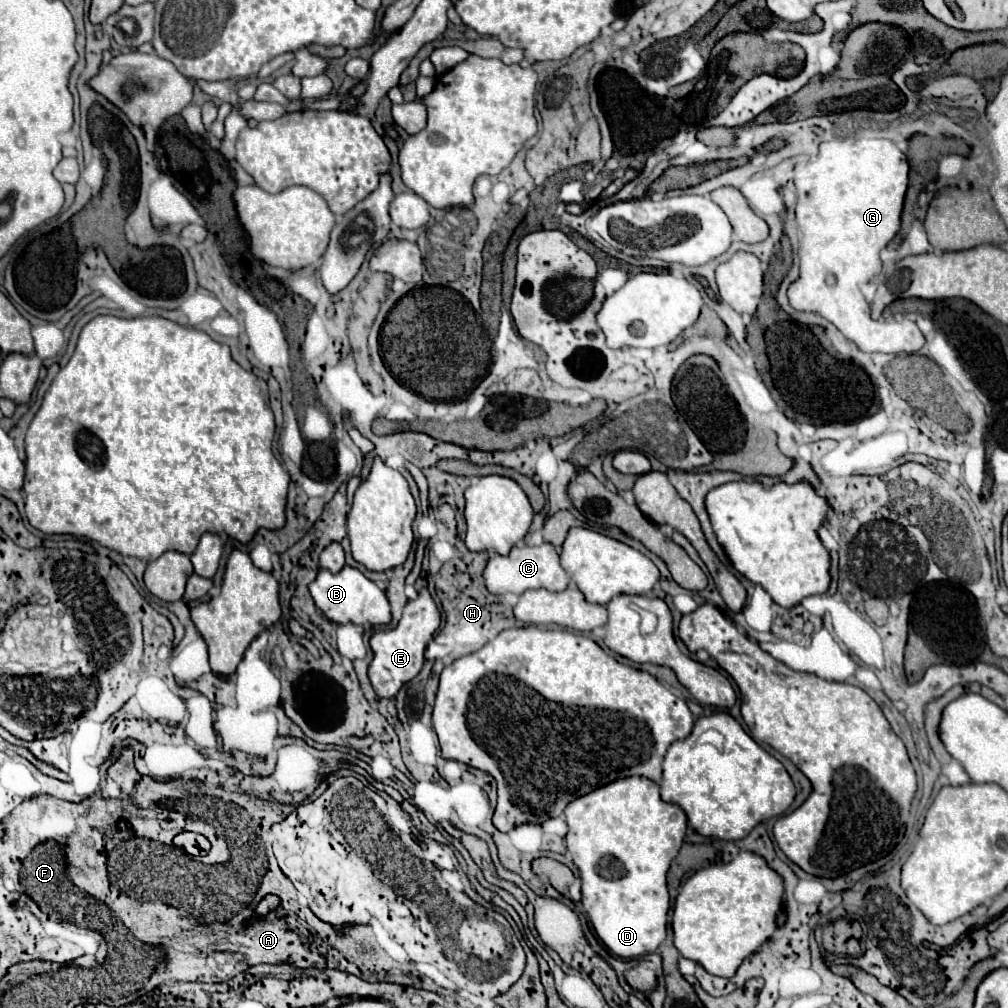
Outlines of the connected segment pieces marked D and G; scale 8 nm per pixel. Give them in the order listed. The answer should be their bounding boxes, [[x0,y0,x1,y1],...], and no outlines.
[[564,777,686,959],[788,137,924,355]]

